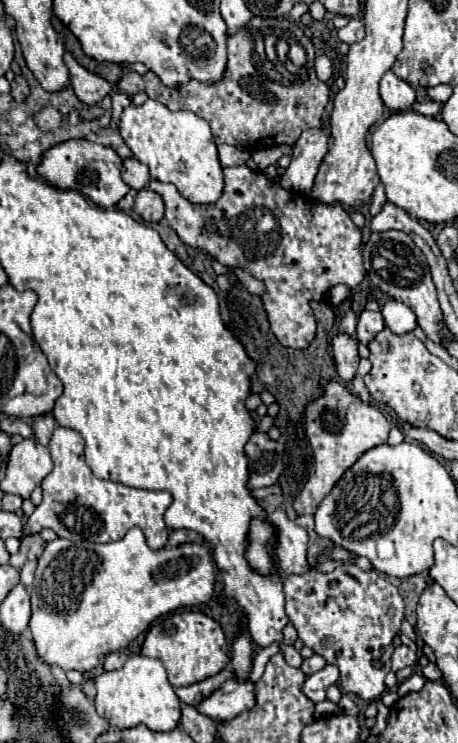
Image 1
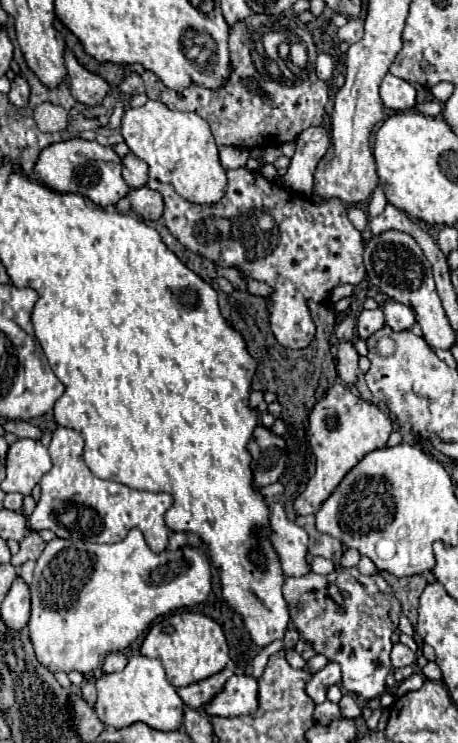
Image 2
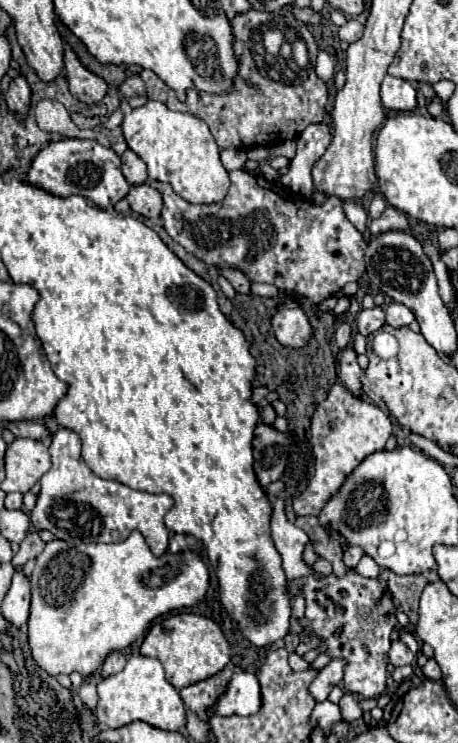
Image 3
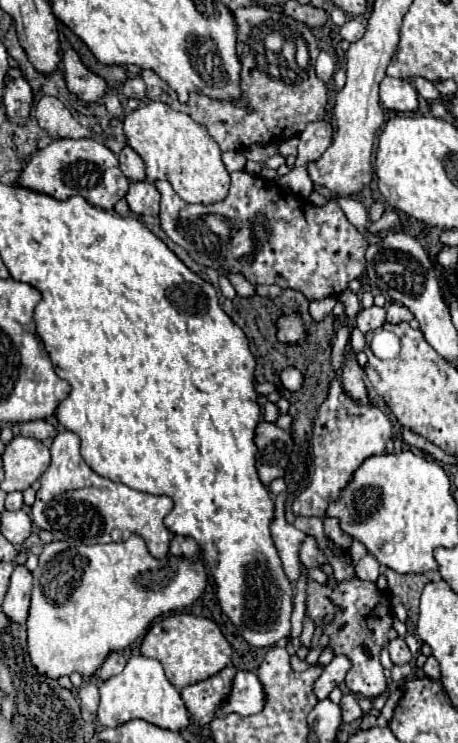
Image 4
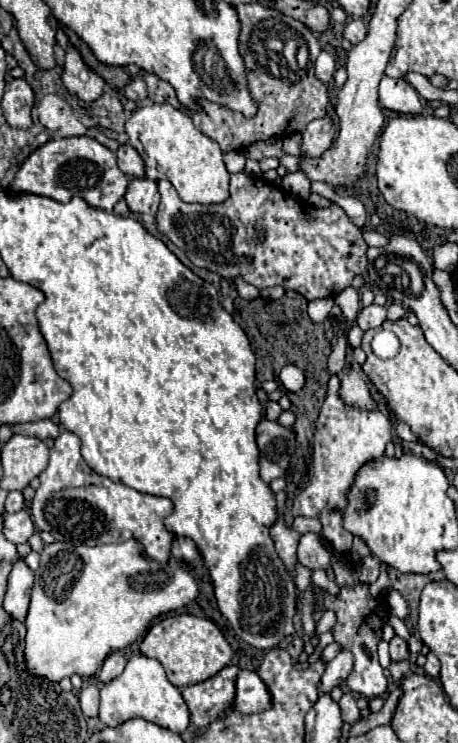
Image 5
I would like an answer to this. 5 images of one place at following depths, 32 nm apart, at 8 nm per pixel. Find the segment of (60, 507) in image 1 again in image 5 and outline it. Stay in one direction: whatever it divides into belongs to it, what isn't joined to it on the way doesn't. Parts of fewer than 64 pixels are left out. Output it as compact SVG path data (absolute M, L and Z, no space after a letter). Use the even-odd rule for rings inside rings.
M62 430L60 436L54 440L54 446L50 450L50 464L48 468L40 474L40 488L36 490L36 496L30 504L30 514L32 522L36 524L38 530L50 532L56 540L60 542L72 542L72 544L86 544L86 546L96 546L96 544L110 544L110 542L124 542L130 536L138 538L144 544L146 556L158 562L166 562L170 558L170 544L172 544L172 534L164 526L164 518L172 512L174 504L170 498L164 496L152 496L152 494L140 494L134 488L128 488L124 484L112 482L110 478L98 476L88 468L84 458L80 456L80 438L68 430ZM86 488L86 498L80 498L82 490ZM88 494L92 496L90 506L78 506L88 502Z

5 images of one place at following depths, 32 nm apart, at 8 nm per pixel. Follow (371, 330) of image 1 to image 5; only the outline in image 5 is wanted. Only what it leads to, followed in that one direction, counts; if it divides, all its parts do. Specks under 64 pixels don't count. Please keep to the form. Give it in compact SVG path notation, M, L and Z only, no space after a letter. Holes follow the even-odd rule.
M372 304L372 306L366 306L358 312L356 324L366 332L370 328L380 328L384 320L386 320L386 308Z

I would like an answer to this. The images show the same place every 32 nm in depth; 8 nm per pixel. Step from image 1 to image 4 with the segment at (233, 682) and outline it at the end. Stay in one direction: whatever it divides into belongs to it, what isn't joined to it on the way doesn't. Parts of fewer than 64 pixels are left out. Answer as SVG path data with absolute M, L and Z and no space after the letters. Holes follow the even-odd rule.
M236 672L232 680L232 690L224 704L220 706L222 714L240 714L250 716L258 714L264 708L264 692L258 676L254 672Z

